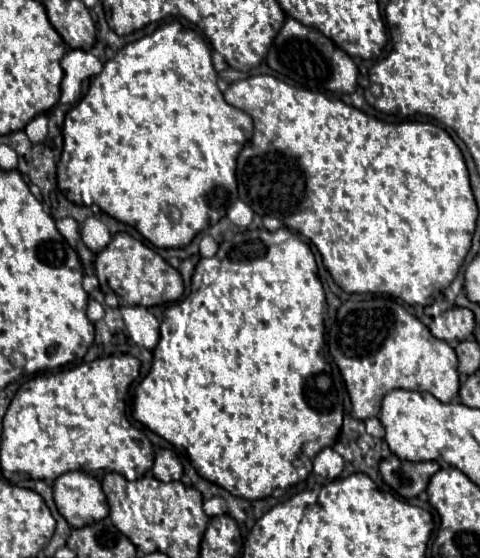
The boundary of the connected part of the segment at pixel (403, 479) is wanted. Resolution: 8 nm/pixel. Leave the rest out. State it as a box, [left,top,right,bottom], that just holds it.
[380,456,440,498]

